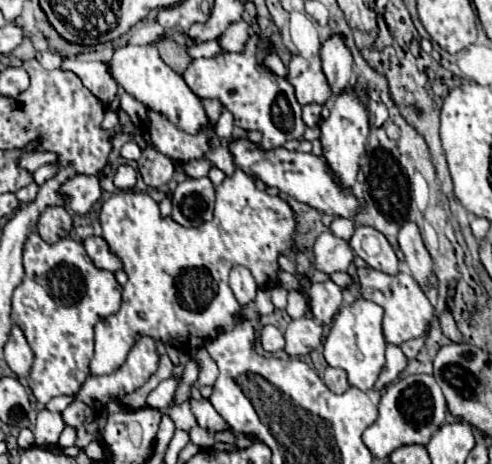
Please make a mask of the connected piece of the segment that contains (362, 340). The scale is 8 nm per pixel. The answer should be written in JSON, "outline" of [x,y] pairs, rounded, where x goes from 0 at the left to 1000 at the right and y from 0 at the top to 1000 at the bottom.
{"outline":[[[728,640],[715,657],[691,666],[671,700],[671,718],[659,735],[659,769],[671,791],[691,791],[707,804],[707,825],[736,843],[752,843],[764,825],[776,791],[780,791],[780,761],[785,761],[785,731],[776,718],[776,662]]]}

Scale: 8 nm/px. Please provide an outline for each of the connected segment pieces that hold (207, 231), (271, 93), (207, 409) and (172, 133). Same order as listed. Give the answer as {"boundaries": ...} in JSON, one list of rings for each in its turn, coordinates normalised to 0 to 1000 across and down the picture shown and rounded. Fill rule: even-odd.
{"boundaries":[[[[480,364],[472,381],[459,381],[451,390],[451,399],[439,407],[439,450],[435,450],[435,472],[423,476],[423,481],[411,481],[402,489],[370,489],[362,485],[350,468],[329,468],[325,463],[325,446],[321,438],[301,420],[301,416],[289,416],[289,412],[244,412],[244,416],[232,416],[224,420],[207,446],[203,446],[203,485],[207,485],[207,515],[224,528],[224,541],[248,563],[248,575],[252,584],[260,588],[260,610],[252,614],[248,623],[248,662],[240,675],[224,679],[224,683],[211,683],[207,692],[199,692],[195,700],[195,748],[191,748],[191,769],[183,778],[183,804],[187,808],[220,808],[228,800],[236,800],[252,778],[256,778],[256,765],[260,756],[268,752],[272,744],[272,731],[276,722],[301,722],[309,726],[313,735],[329,735],[329,739],[350,739],[362,756],[378,756],[378,761],[398,761],[402,752],[419,748],[423,735],[431,735],[443,718],[455,718],[455,713],[467,713],[484,700],[484,688],[492,679],[492,657],[480,649],[467,614],[463,614],[463,593],[476,575],[492,571],[500,580],[508,580],[512,597],[520,601],[524,619],[541,614],[541,619],[565,619],[569,614],[569,601],[565,601],[565,584],[569,584],[569,571],[565,571],[565,554],[569,550],[589,550],[598,541],[598,502],[602,502],[602,485],[606,485],[606,472],[602,472],[602,459],[598,450],[569,425],[553,425],[537,412],[528,412],[520,399],[516,399],[516,386],[508,386],[492,364]]],[[[516,75],[504,84],[496,110],[451,110],[447,119],[427,127],[390,127],[370,157],[378,183],[402,209],[443,213],[455,235],[476,248],[476,269],[496,282],[528,282],[533,317],[565,317],[589,300],[610,300],[622,278],[614,261],[614,231],[602,218],[598,188],[537,140],[537,123],[549,114],[557,114],[553,88],[537,75]]],[[[386,860],[390,869],[390,890],[402,907],[407,920],[423,920],[427,929],[451,929],[459,925],[459,907],[451,907],[451,899],[439,890],[439,881],[427,873],[427,864],[398,864],[398,860]]],[[[305,239],[297,278],[309,291],[313,317],[329,334],[362,351],[382,351],[390,343],[415,338],[427,325],[423,295],[435,291],[435,282],[407,282],[402,291],[382,291],[362,274],[354,274],[341,256],[333,256],[317,239]]]]}

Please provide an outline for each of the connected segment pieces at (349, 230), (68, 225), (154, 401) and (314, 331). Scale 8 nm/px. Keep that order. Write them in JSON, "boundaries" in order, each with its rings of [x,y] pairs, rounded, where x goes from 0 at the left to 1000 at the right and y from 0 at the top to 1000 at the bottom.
{"boundaries":[[[[683,468],[683,472],[675,476],[671,494],[675,494],[675,502],[679,502],[683,511],[695,511],[695,515],[703,515],[703,519],[707,519],[707,515],[720,506],[724,476],[720,476],[720,472],[711,472],[711,468]]],[[[98,446],[77,476],[77,506],[93,524],[114,524],[146,498],[146,468],[138,463],[134,446]]],[[[358,808],[346,813],[346,817],[337,817],[337,821],[329,821],[329,825],[301,851],[297,873],[301,873],[301,877],[313,877],[313,881],[321,881],[321,886],[333,886],[346,869],[354,869],[354,847],[358,847],[362,830],[366,830],[366,817],[362,817]]],[[[614,683],[589,692],[577,726],[581,726],[577,756],[593,769],[610,769],[610,765],[626,765],[630,756],[654,744],[659,709],[634,683]]]]}

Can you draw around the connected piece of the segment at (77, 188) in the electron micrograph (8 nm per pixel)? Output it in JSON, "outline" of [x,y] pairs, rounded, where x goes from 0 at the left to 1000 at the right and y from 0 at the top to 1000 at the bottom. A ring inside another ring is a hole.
{"outline":[[[154,377],[150,386],[142,386],[134,399],[126,399],[126,416],[138,420],[138,446],[159,463],[175,463],[179,455],[187,455],[207,425],[199,381],[179,377]]]}

